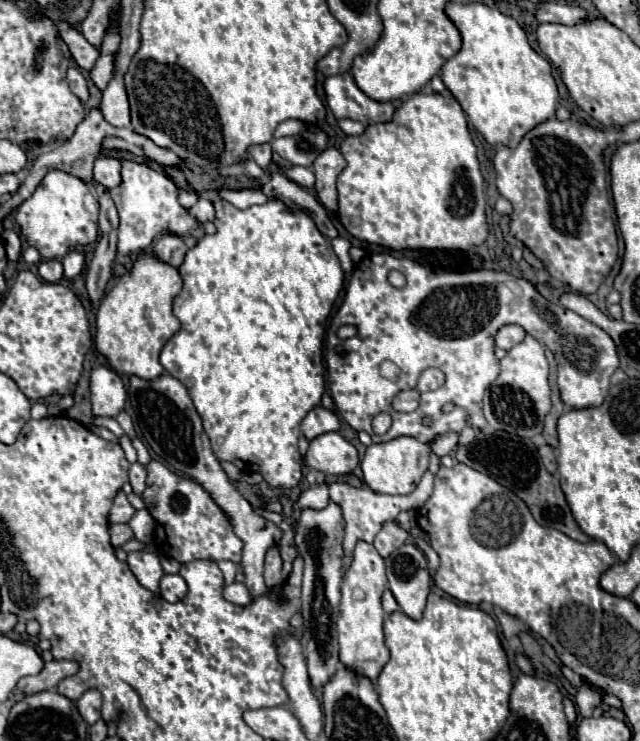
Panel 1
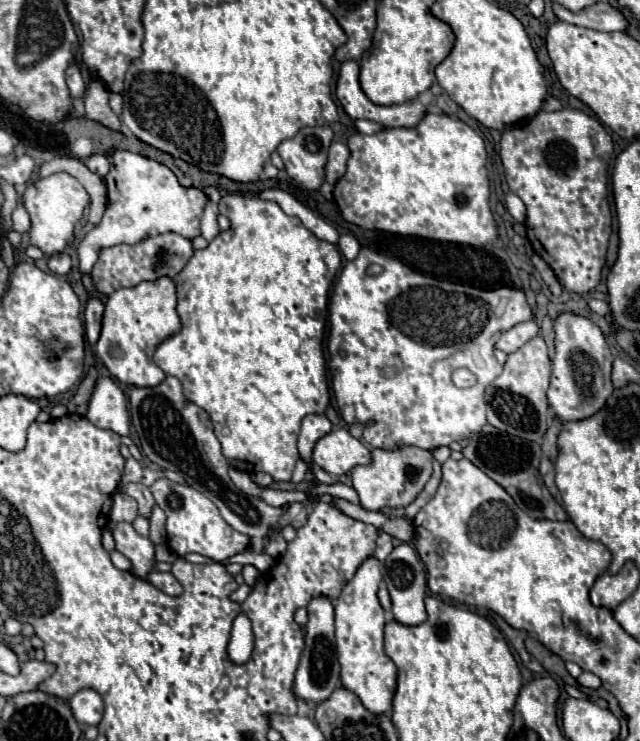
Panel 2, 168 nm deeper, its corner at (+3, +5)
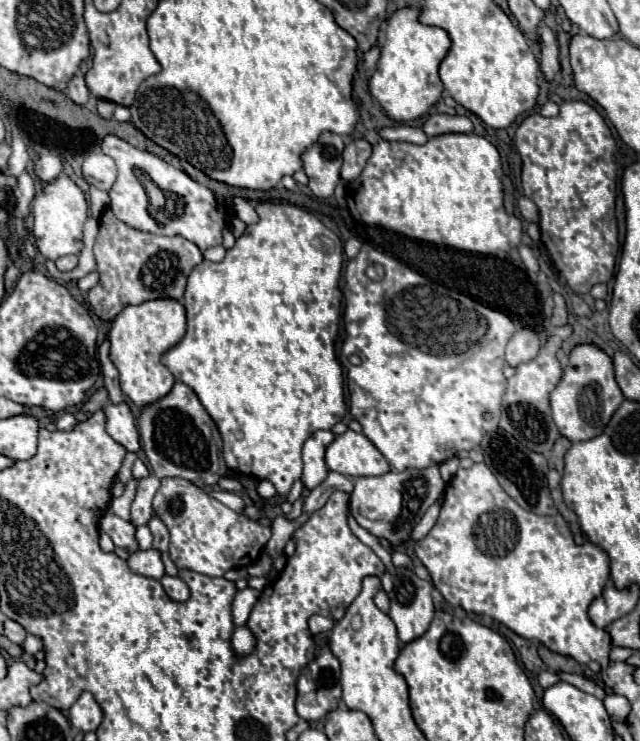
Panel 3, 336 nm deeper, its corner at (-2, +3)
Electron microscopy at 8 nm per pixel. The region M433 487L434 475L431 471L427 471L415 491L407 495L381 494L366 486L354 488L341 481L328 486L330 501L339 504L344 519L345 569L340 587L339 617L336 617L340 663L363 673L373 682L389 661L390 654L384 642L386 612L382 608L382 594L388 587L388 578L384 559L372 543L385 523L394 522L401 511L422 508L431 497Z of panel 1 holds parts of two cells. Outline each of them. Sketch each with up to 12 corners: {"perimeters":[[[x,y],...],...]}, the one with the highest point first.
{"perimeters":[[[434,475],[415,491],[387,495],[335,481],[330,501],[344,519],[344,565],[356,541],[373,543],[403,510],[419,510],[431,497]],[[356,541],[336,631],[340,663],[375,682],[389,661],[386,566]]]}

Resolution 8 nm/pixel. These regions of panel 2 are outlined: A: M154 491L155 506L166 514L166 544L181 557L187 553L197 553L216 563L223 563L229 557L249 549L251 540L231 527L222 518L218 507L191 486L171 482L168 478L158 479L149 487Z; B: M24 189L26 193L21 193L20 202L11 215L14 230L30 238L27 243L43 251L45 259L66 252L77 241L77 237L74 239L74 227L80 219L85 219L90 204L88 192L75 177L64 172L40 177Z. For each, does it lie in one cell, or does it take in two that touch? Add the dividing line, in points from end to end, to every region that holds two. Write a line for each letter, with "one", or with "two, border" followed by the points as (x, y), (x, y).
A: one
B: two, border (20, 201), (30, 220), (30, 228), (27, 235)

